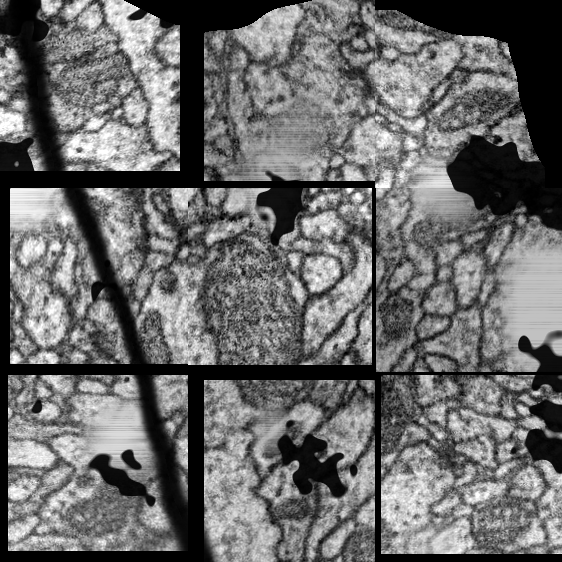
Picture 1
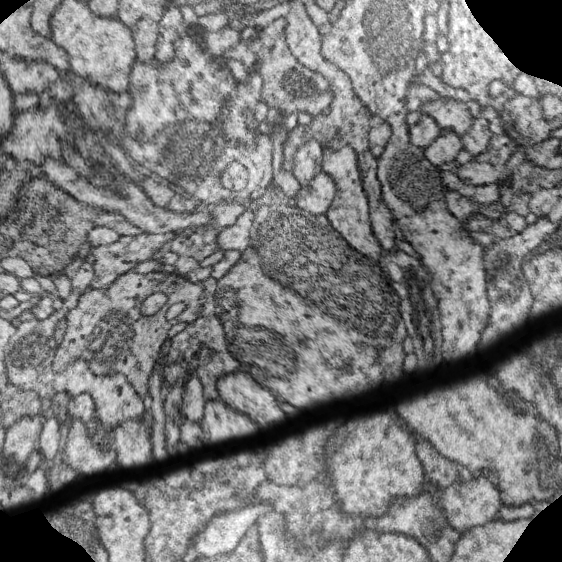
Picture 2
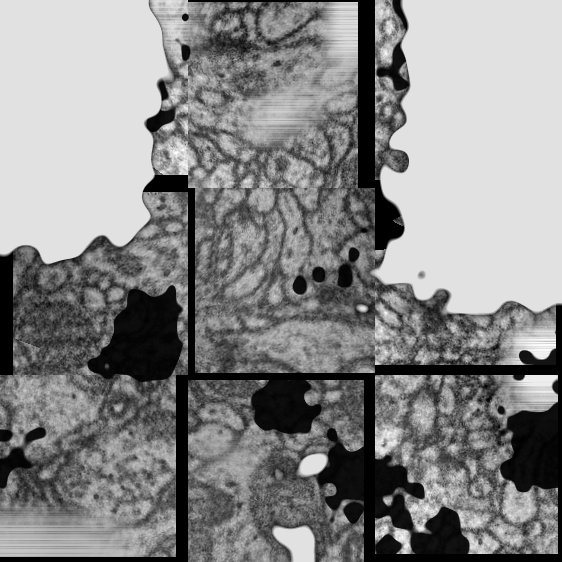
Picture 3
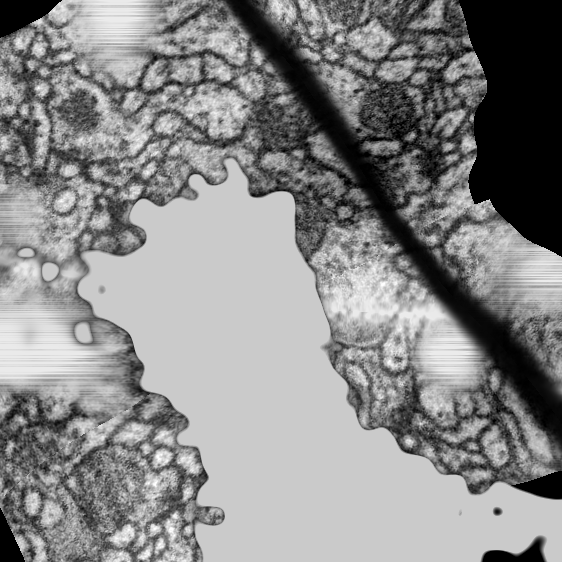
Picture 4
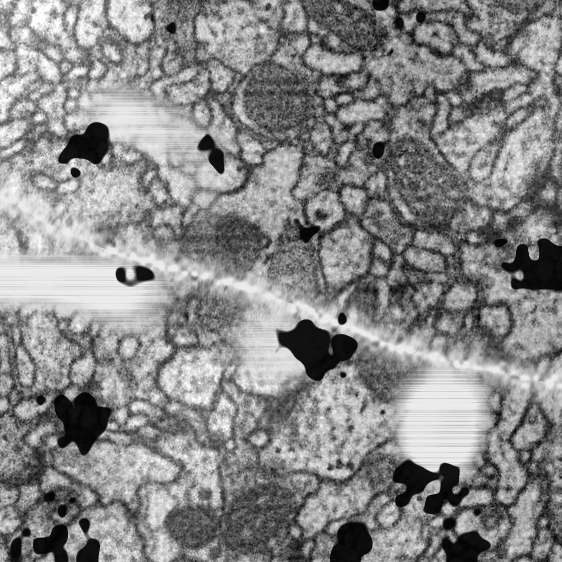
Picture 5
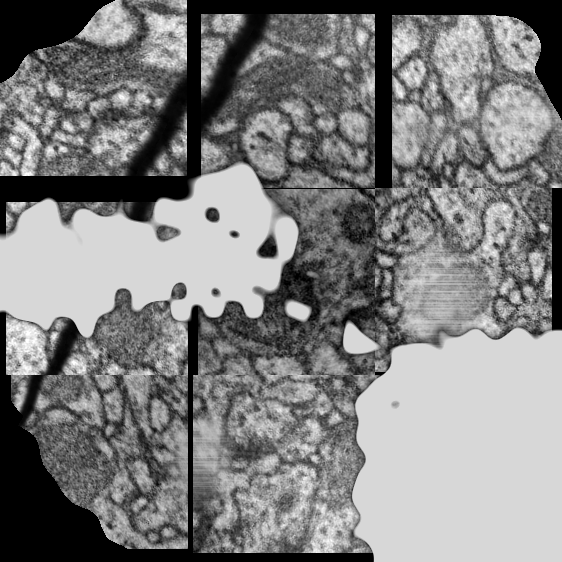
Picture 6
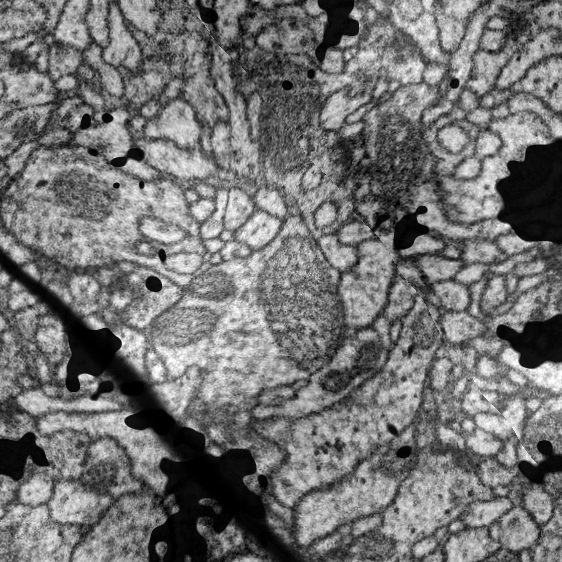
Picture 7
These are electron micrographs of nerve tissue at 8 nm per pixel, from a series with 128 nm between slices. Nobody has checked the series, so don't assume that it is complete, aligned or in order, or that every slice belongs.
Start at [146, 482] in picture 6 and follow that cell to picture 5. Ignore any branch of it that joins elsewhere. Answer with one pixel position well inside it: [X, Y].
[496, 319]

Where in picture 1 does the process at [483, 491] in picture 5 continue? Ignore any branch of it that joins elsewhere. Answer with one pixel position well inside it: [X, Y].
[477, 492]

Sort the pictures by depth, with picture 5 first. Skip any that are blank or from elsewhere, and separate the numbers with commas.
5, 3, 7, 2, 1, 4, 6

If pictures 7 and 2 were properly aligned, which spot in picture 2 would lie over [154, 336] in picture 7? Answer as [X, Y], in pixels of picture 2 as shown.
[257, 373]

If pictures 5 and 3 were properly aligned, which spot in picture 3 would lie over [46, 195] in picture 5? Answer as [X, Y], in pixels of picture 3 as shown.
[217, 106]

